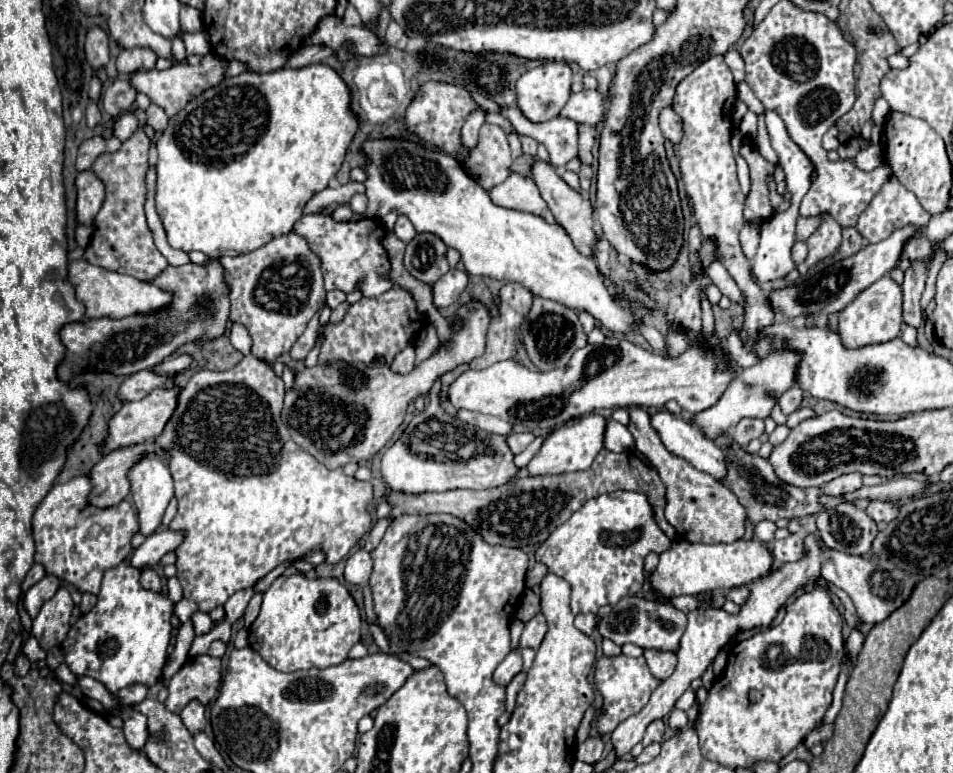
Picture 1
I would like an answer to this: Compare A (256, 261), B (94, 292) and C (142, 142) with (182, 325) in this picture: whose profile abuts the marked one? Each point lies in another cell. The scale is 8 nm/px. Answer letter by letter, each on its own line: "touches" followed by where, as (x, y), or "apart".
A: touches (227, 289)
B: touches (138, 313)
C: touches (159, 273)

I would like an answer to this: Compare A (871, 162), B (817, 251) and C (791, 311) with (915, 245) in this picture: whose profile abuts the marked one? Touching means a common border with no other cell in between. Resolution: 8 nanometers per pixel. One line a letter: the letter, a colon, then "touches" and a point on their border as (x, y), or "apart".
A: apart
B: apart
C: touches (905, 245)

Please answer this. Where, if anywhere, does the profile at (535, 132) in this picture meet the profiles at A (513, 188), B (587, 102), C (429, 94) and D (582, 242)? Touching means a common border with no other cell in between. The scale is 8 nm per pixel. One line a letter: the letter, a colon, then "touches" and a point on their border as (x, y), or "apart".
A: apart
B: touches (569, 118)
C: touches (476, 101)
D: touches (554, 166)

